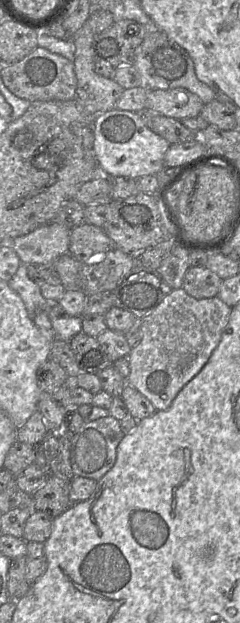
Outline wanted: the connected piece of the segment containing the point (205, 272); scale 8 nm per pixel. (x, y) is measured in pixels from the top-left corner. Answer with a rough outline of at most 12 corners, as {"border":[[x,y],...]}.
{"border":[[190,266],[182,288],[196,299],[218,296],[222,279]]}

